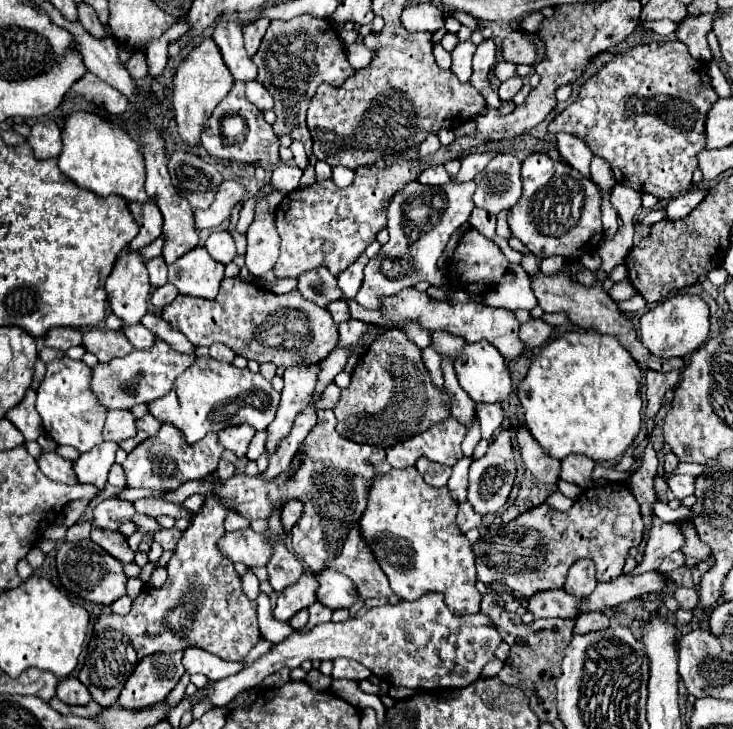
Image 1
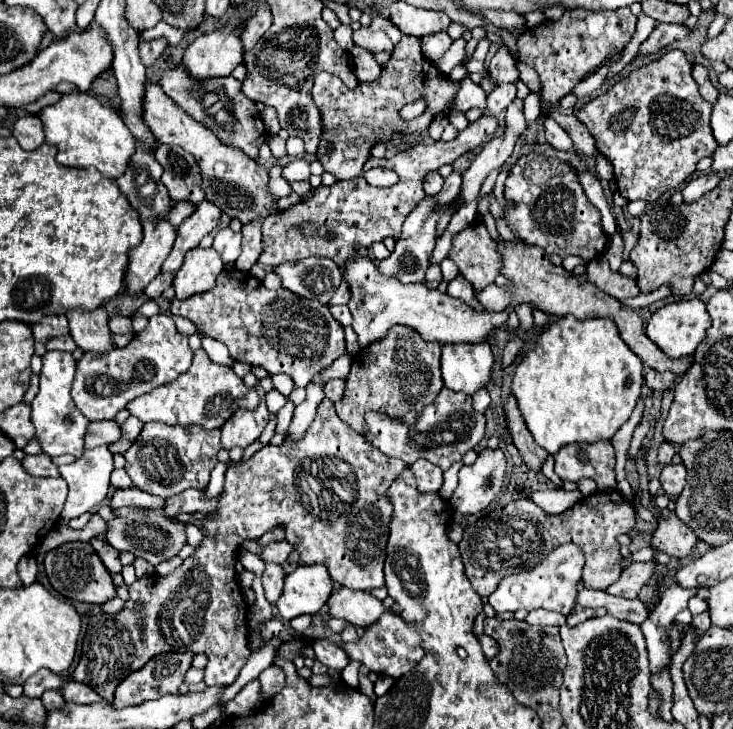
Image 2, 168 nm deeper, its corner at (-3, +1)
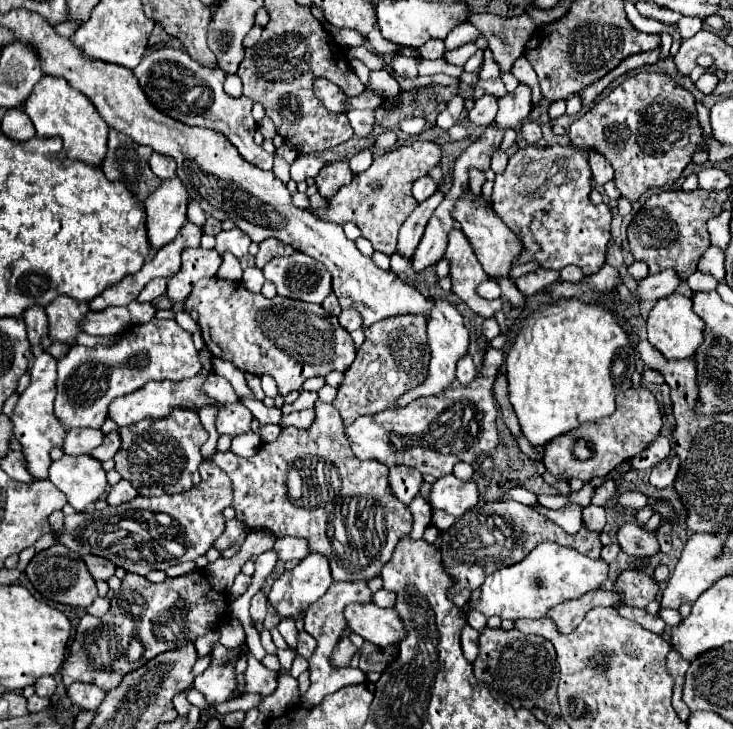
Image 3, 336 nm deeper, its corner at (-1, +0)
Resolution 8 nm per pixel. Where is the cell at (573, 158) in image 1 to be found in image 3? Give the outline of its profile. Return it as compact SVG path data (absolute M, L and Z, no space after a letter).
M525 120L525 122L521 124L519 132L521 132L521 136L523 136L529 144L535 144L537 140L541 140L541 126L539 126L537 122L533 122L533 120Z

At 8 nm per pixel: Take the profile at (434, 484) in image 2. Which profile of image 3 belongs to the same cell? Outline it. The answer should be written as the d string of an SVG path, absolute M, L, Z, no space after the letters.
M409 466L389 468L389 488L399 502L409 504L413 496L419 492L421 484L423 484L423 478L415 468L409 468Z

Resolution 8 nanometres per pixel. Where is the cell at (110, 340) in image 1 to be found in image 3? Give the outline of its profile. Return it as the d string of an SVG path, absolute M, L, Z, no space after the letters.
M57 296L45 306L45 314L49 318L49 338L53 342L73 342L81 332L77 324L85 312L89 312L87 302L77 302L71 296Z

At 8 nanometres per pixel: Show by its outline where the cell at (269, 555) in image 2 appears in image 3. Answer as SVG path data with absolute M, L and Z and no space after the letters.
M285 536L279 538L275 542L275 550L279 560L287 562L287 560L303 560L309 554L309 544L301 538L293 538L293 536Z

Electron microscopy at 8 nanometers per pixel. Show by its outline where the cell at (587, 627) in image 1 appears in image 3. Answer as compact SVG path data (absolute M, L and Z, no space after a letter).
M604 590L604 596L600 592L596 593L597 591L589 592L581 600L567 600L565 604L551 608L545 616L553 620L559 634L571 634L581 624L581 620L585 618L585 614L593 608L594 604L607 607L613 606L619 600L619 596L613 594L611 590Z

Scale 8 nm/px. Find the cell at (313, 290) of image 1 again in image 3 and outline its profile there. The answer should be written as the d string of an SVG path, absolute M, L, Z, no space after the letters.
M301 252L269 260L263 274L277 286L277 294L285 298L321 304L331 294L327 268Z

